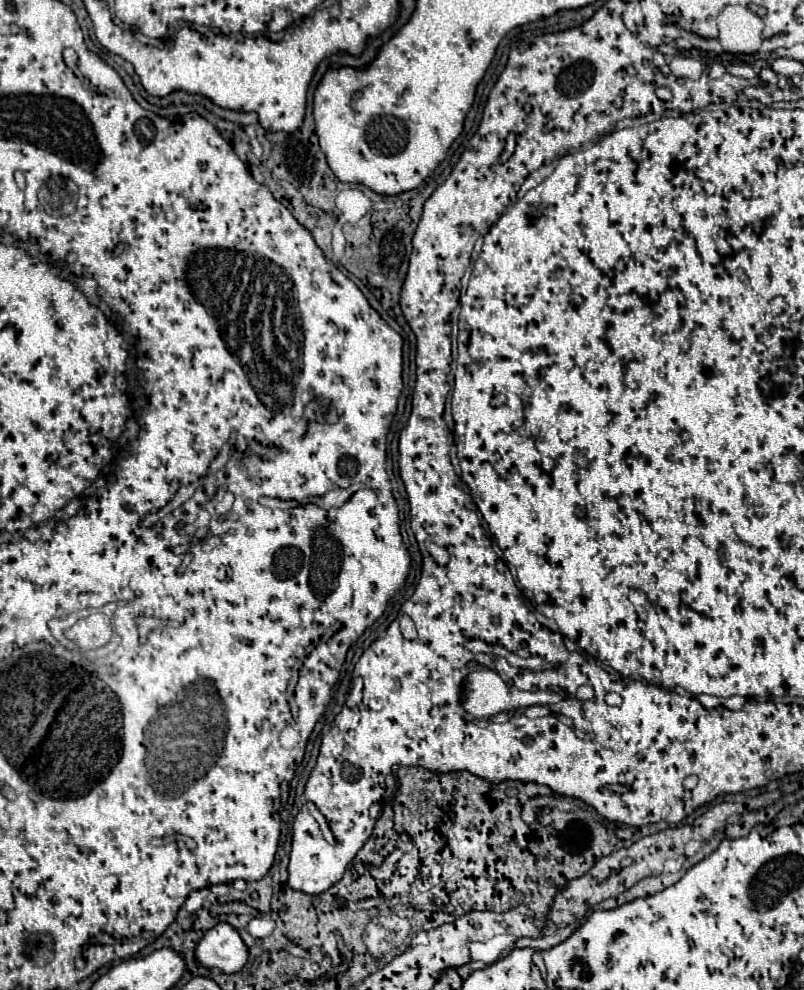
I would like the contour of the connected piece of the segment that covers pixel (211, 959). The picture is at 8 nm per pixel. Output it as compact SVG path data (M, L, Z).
M220 922L204 934L196 948L196 958L206 968L216 966L226 974L234 974L240 972L248 962L248 946L234 926Z

